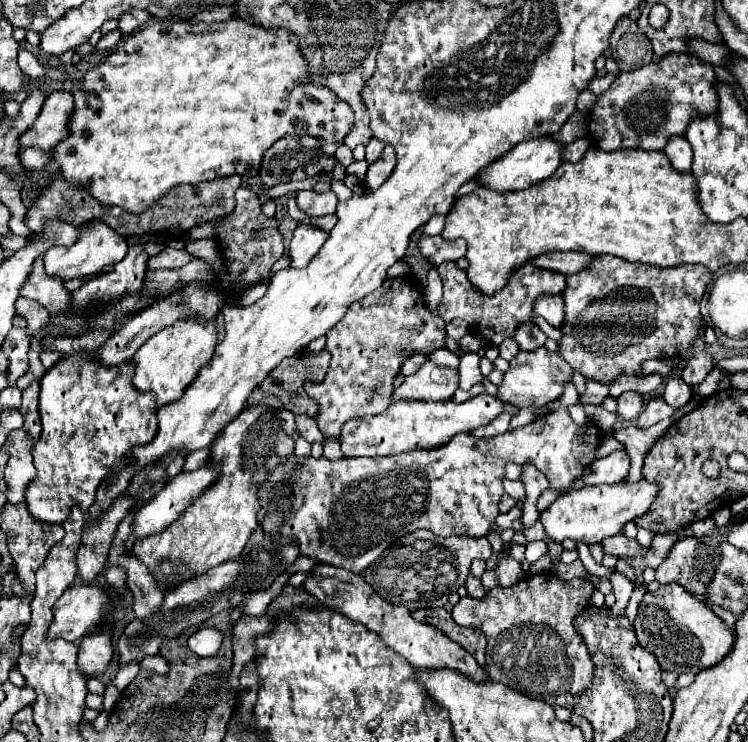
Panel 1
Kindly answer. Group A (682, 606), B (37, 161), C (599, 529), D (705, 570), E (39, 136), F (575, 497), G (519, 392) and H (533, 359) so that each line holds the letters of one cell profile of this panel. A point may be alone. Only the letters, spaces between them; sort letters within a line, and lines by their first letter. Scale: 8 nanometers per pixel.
A
B
C F
D
E
G H

